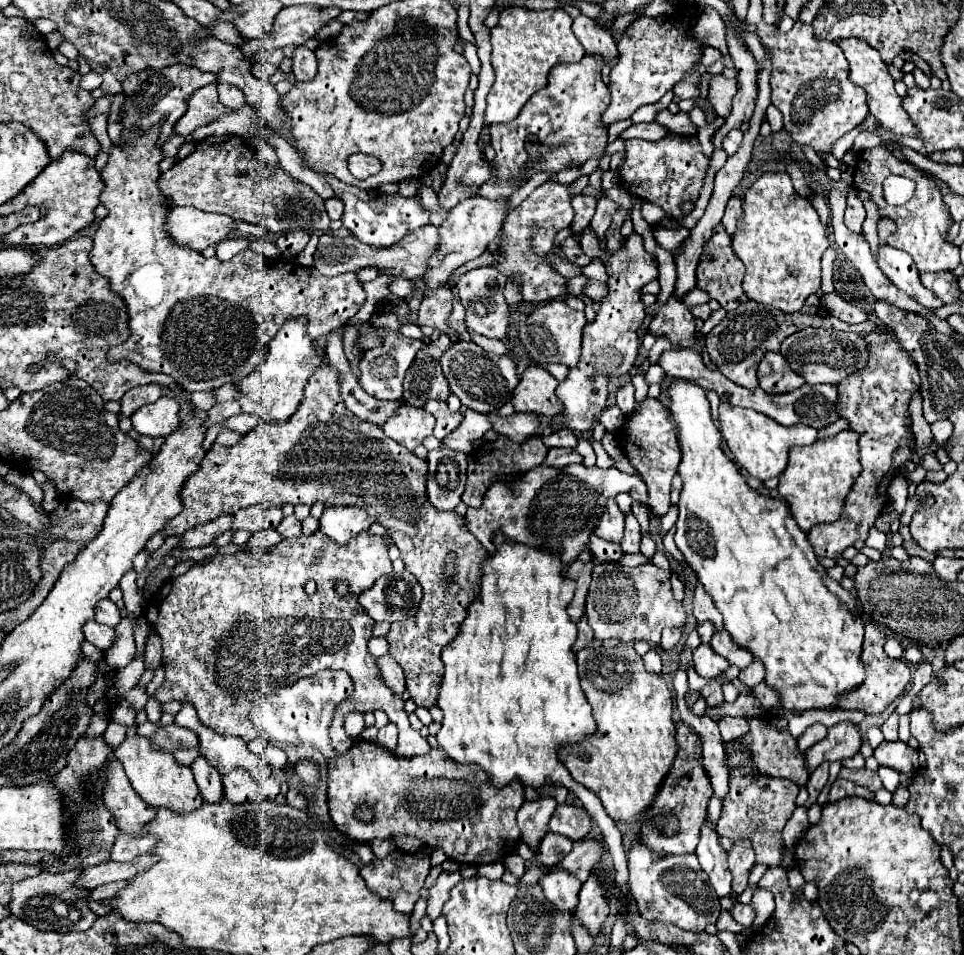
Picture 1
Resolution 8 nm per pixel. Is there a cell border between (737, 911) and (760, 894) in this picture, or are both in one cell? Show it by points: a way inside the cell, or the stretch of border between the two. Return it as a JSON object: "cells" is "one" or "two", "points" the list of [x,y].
{"cells":"two","points":[[751,904],[753,905],[756,911],[756,917],[753,921],[752,928]]}

